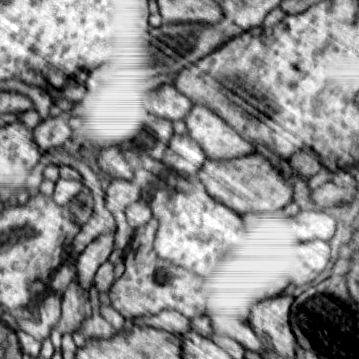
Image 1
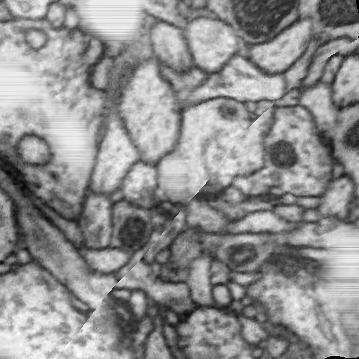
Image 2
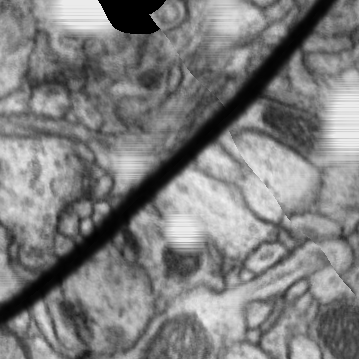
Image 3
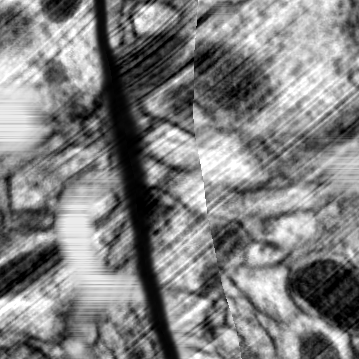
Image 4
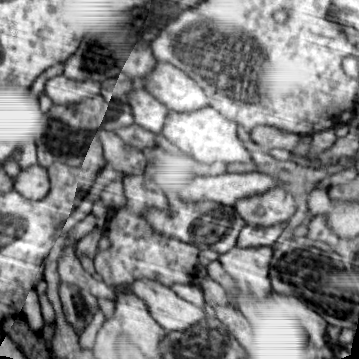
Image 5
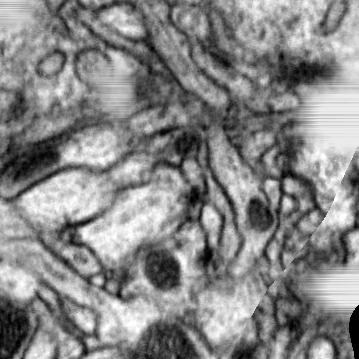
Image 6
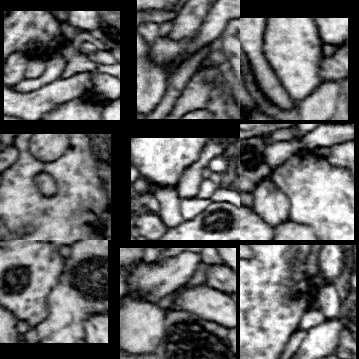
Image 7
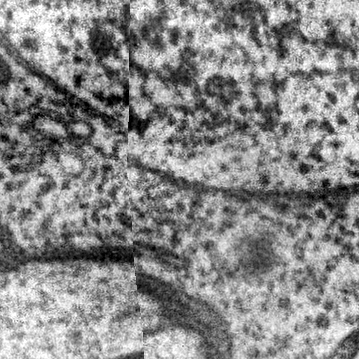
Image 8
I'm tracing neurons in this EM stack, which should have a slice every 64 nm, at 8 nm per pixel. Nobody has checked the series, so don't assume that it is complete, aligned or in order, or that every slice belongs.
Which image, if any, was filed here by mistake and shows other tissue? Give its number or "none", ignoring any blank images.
8

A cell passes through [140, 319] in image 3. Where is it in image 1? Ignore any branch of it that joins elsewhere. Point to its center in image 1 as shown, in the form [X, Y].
[118, 322]

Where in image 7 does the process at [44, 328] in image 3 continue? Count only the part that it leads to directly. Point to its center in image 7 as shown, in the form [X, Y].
[77, 62]

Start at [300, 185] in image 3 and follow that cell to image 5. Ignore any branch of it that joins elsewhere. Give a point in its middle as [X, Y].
[205, 136]

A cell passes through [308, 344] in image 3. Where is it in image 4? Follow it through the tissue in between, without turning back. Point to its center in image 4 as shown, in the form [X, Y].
[266, 288]

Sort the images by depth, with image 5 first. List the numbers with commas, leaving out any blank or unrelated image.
5, 4, 1, 2, 7, 6, 3

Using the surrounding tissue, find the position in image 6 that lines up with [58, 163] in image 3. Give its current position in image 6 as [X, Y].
[310, 146]

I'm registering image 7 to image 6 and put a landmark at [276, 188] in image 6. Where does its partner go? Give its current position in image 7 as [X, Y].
[190, 202]

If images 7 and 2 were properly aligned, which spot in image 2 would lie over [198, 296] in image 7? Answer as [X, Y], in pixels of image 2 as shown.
[281, 51]

